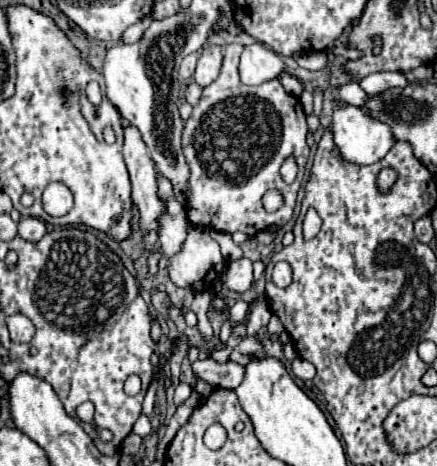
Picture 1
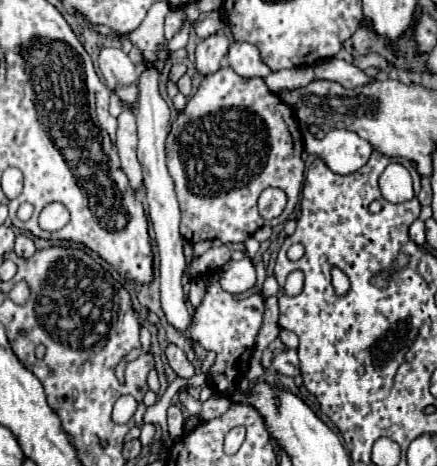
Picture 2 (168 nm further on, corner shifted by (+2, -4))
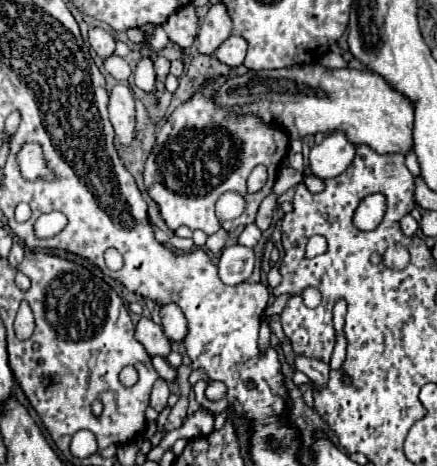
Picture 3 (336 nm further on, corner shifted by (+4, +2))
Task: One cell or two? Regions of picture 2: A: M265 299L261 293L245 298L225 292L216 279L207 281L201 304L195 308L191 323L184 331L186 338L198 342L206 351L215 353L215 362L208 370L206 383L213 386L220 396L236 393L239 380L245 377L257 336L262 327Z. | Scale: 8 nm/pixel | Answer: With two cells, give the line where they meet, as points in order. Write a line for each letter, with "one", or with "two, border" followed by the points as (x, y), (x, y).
A: one

